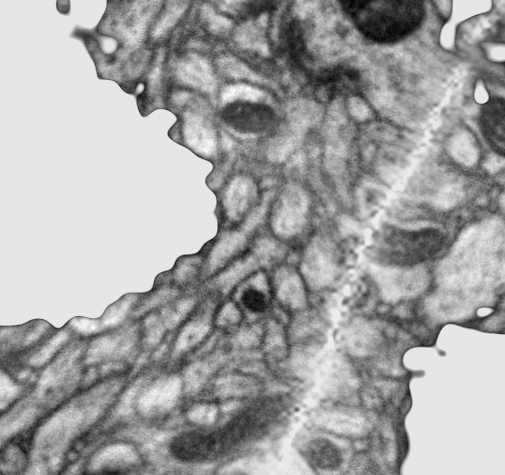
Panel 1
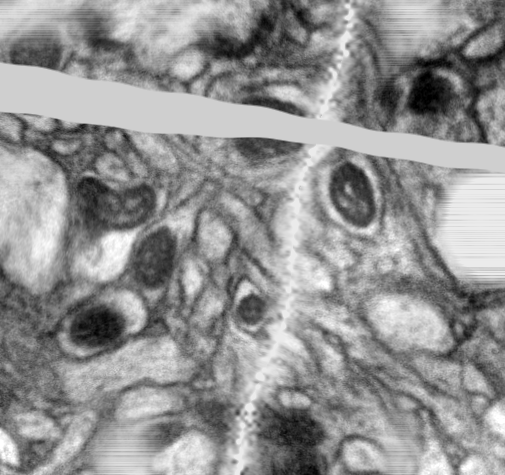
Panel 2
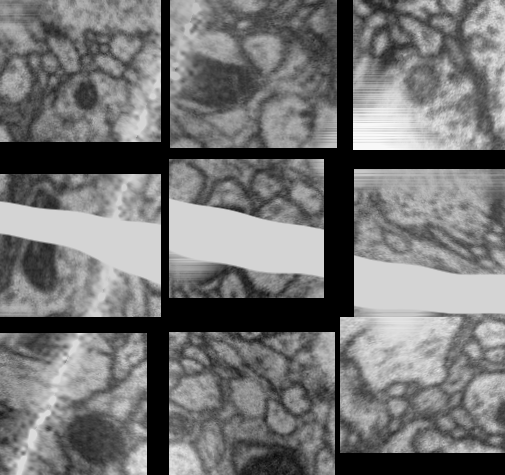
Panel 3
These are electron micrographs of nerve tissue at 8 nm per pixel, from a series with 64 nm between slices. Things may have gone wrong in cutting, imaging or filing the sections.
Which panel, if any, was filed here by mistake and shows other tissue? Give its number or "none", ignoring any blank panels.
none

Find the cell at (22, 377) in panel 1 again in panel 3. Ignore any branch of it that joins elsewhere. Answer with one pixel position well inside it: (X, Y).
(496, 354)

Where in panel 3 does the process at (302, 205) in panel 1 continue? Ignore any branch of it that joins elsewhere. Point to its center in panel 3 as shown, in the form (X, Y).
(179, 188)

